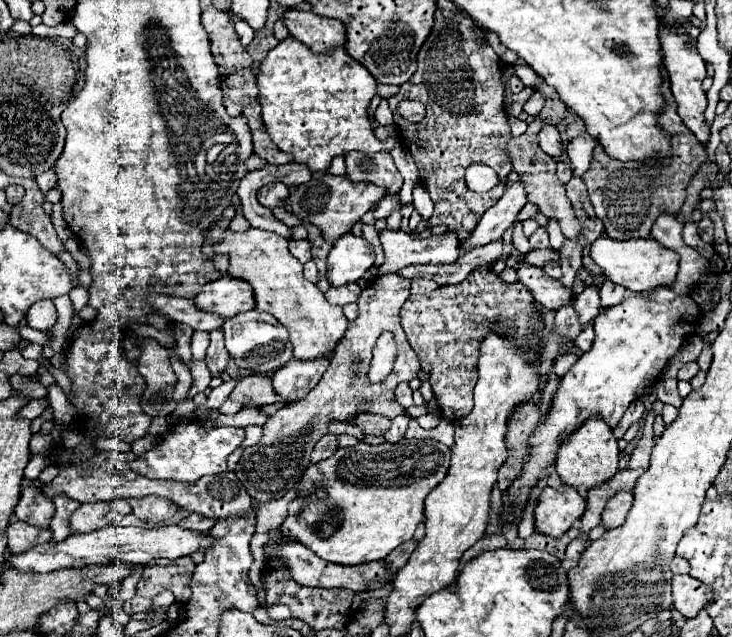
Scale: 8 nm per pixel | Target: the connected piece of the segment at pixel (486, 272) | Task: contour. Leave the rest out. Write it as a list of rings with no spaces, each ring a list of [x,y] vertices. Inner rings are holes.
[[[477,267],[471,275],[457,283],[457,285],[443,285],[427,295],[411,295],[401,309],[401,325],[407,333],[409,345],[417,353],[421,361],[433,363],[433,371],[429,383],[433,387],[435,399],[439,401],[441,417],[447,421],[463,419],[469,415],[473,407],[473,387],[477,383],[477,359],[479,359],[479,345],[489,335],[489,331],[503,333],[507,337],[515,337],[515,343],[525,343],[525,347],[533,349],[541,347],[543,341],[543,311],[535,305],[533,295],[523,283],[505,283],[491,267]]]

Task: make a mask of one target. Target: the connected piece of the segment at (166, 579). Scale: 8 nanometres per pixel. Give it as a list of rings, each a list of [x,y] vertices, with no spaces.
[[[191,557],[179,559],[155,559],[147,563],[143,575],[137,583],[137,595],[153,599],[161,591],[171,591],[177,603],[187,603],[191,595],[189,579],[193,575],[195,563]]]

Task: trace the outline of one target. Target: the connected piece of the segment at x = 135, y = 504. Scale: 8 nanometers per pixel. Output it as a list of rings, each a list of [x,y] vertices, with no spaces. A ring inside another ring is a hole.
[[[147,495],[141,499],[129,499],[131,507],[133,507],[133,515],[141,521],[151,521],[151,523],[159,523],[165,521],[169,517],[173,517],[173,513],[179,509],[177,503],[157,497],[157,495]]]

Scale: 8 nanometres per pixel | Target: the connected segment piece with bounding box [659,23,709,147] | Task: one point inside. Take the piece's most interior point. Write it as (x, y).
(685, 68)

